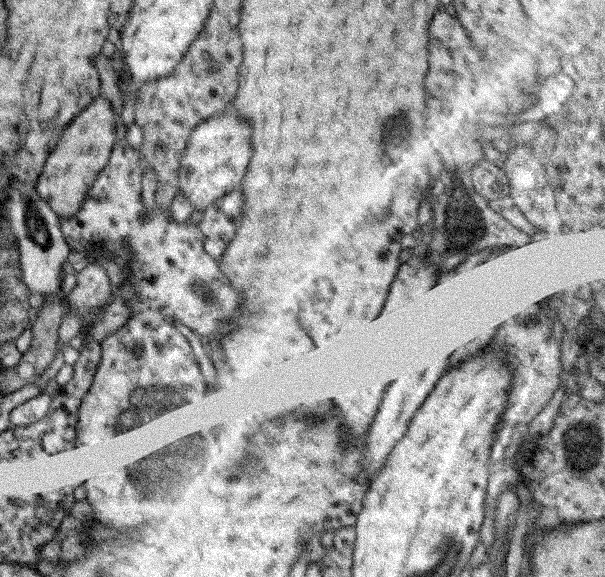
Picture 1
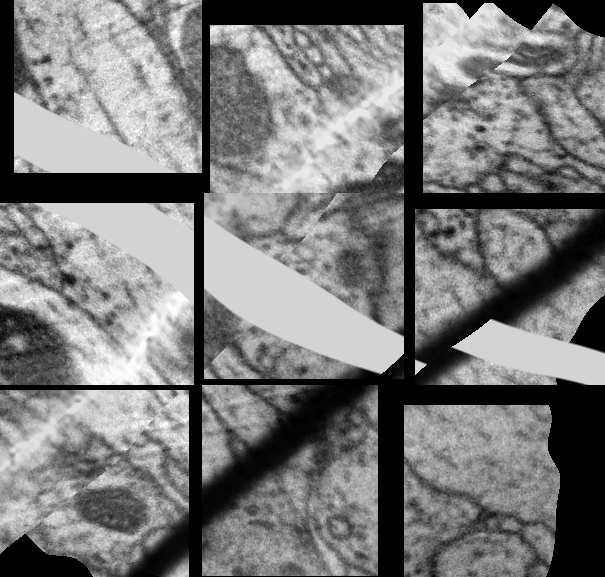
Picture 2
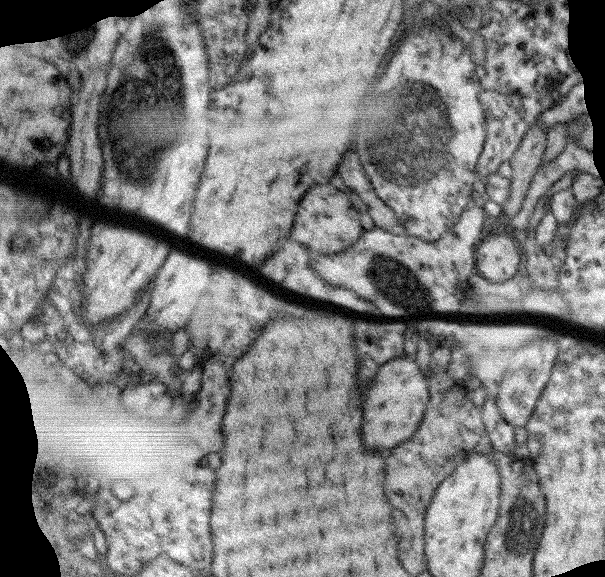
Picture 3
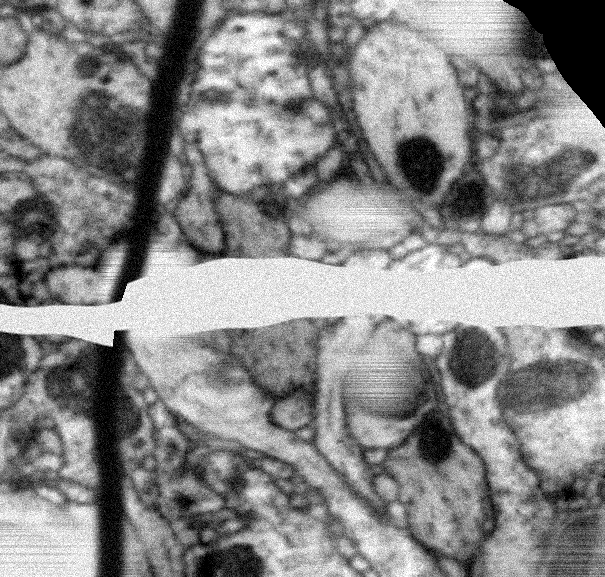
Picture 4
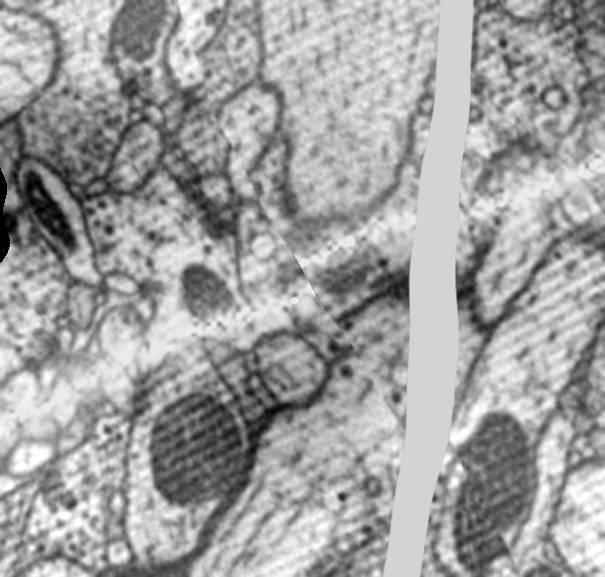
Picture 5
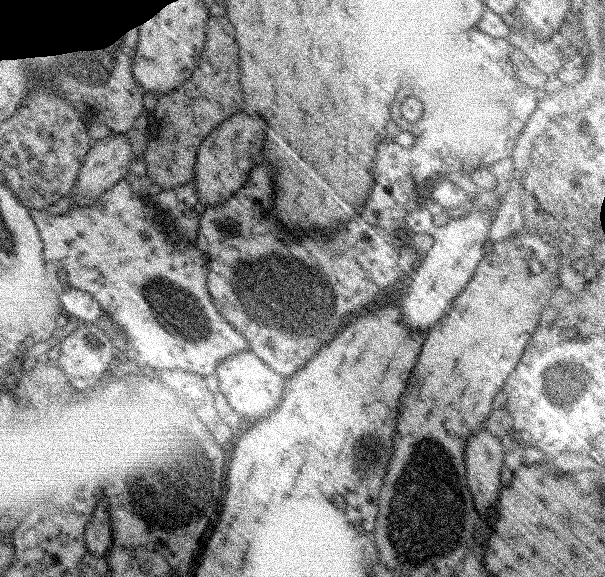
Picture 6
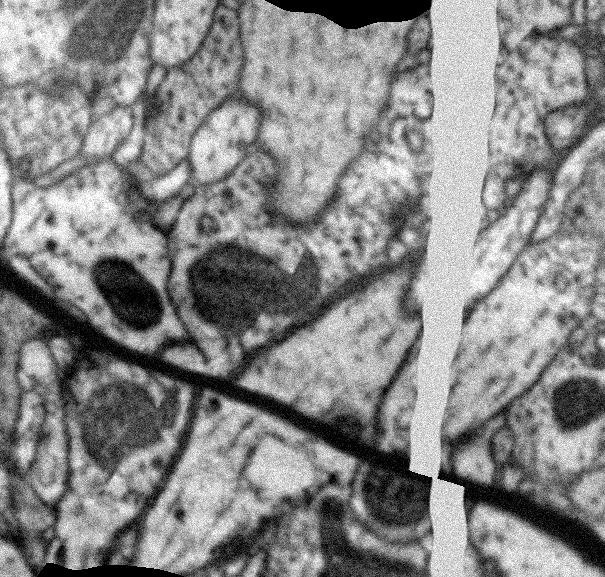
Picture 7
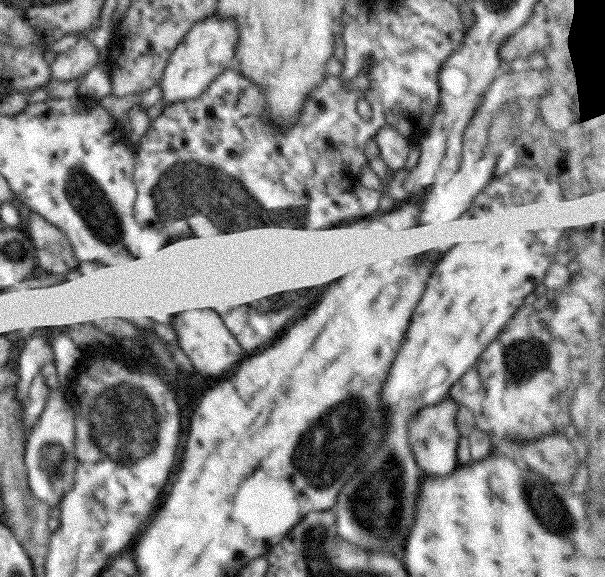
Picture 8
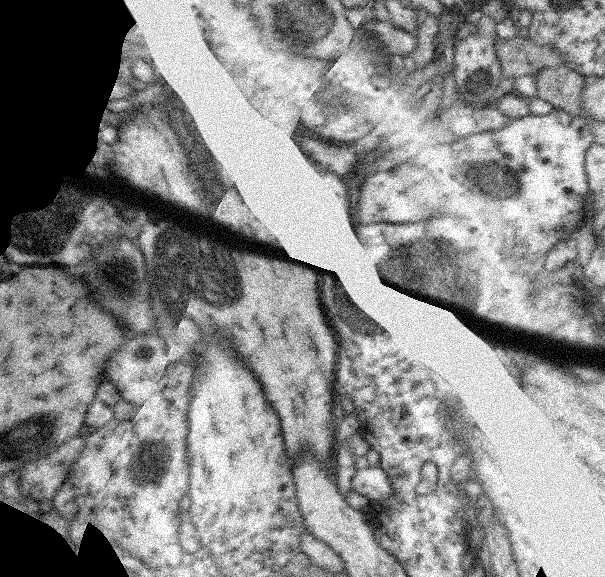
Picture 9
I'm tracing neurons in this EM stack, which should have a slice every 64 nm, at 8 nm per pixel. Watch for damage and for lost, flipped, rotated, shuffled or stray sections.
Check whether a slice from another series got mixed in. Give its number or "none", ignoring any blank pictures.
4

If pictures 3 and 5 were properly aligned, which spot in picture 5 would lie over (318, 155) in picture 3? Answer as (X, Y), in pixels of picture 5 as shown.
(291, 439)

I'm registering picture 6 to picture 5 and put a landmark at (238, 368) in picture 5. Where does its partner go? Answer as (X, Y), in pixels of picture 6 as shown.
(206, 393)

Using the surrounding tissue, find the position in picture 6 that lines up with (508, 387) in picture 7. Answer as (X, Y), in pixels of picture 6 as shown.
(494, 373)

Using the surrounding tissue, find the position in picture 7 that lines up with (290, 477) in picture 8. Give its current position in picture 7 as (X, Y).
(309, 444)

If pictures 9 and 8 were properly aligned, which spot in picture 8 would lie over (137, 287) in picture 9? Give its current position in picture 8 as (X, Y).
(373, 483)

